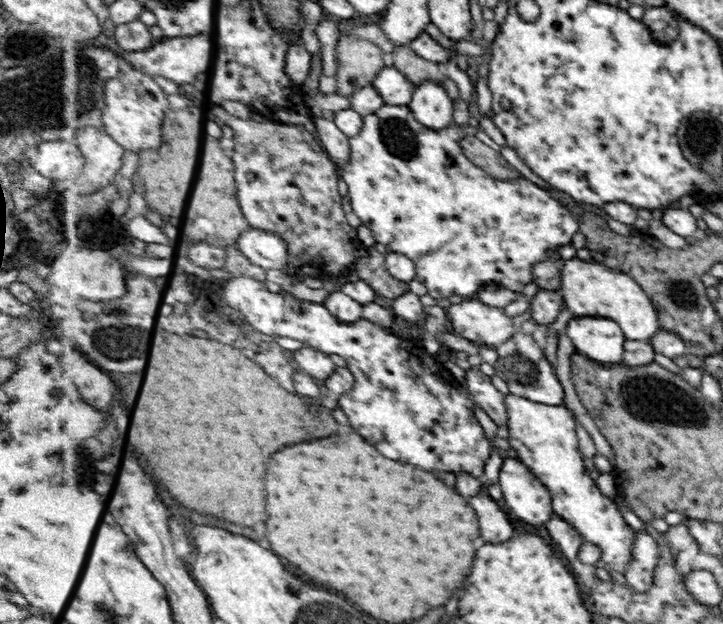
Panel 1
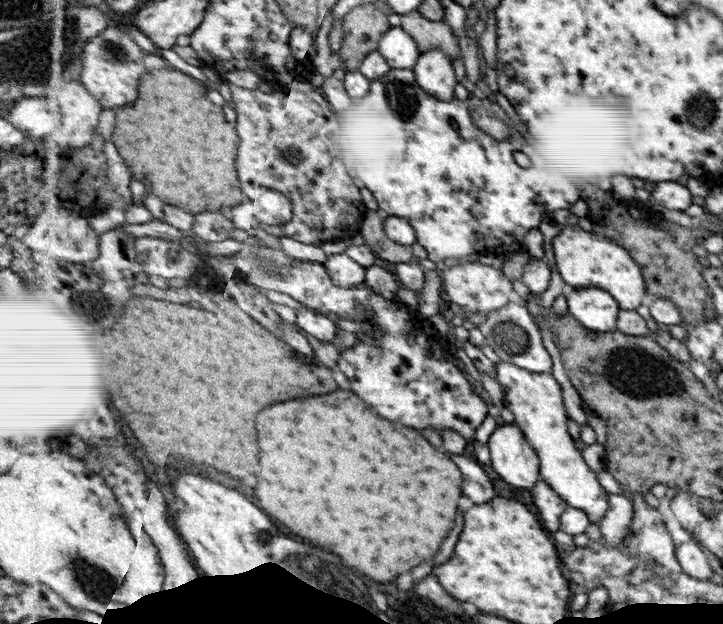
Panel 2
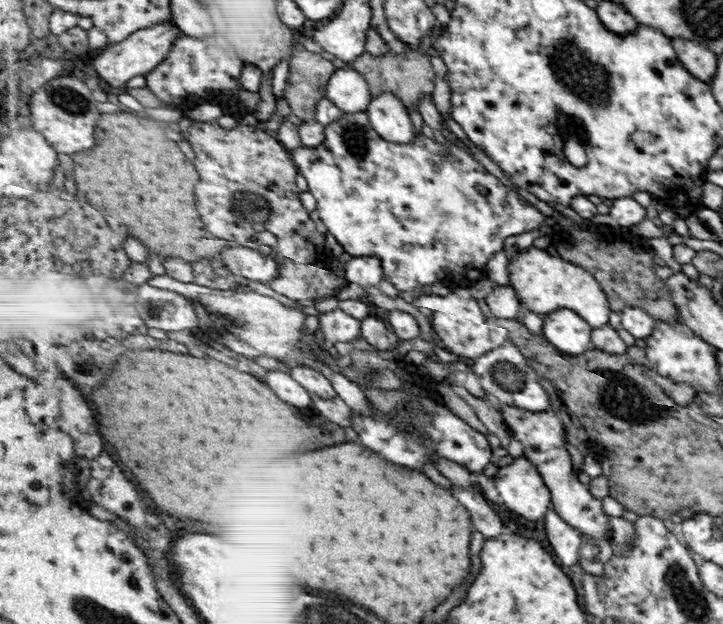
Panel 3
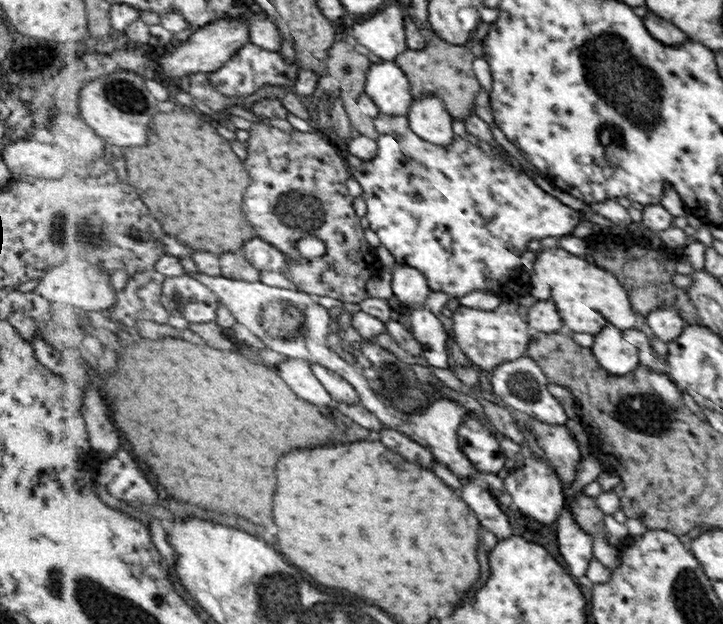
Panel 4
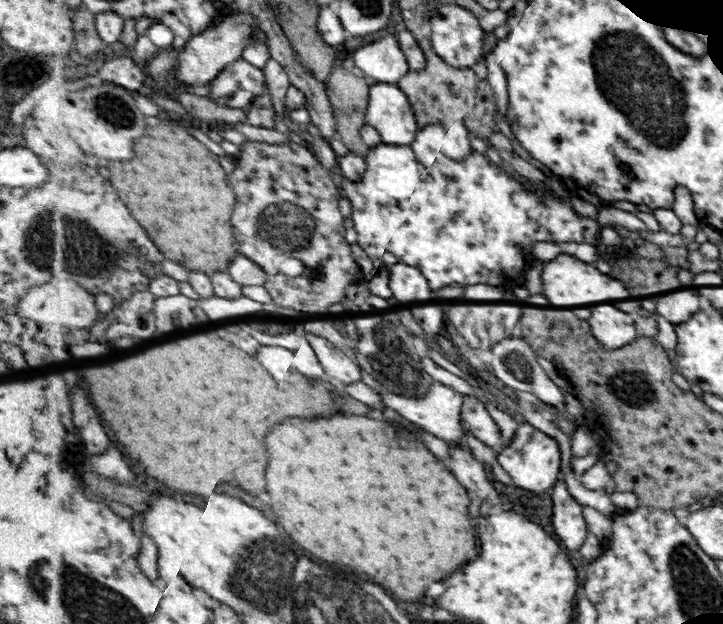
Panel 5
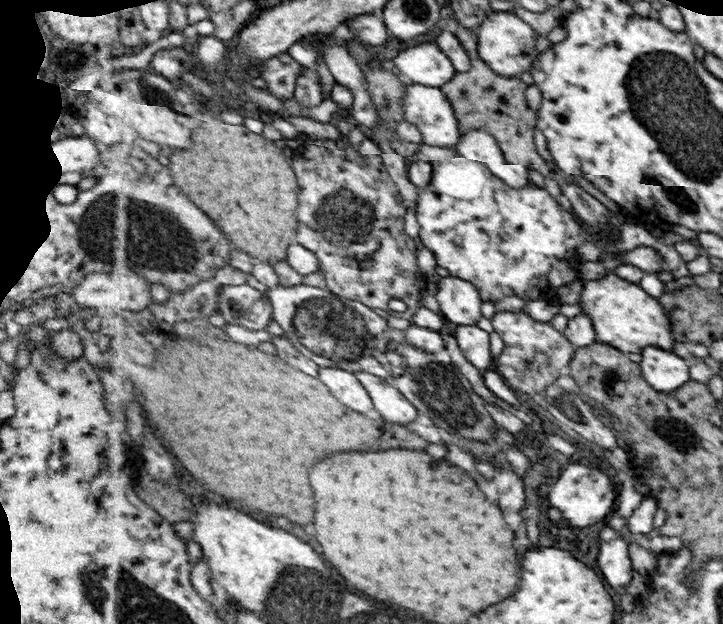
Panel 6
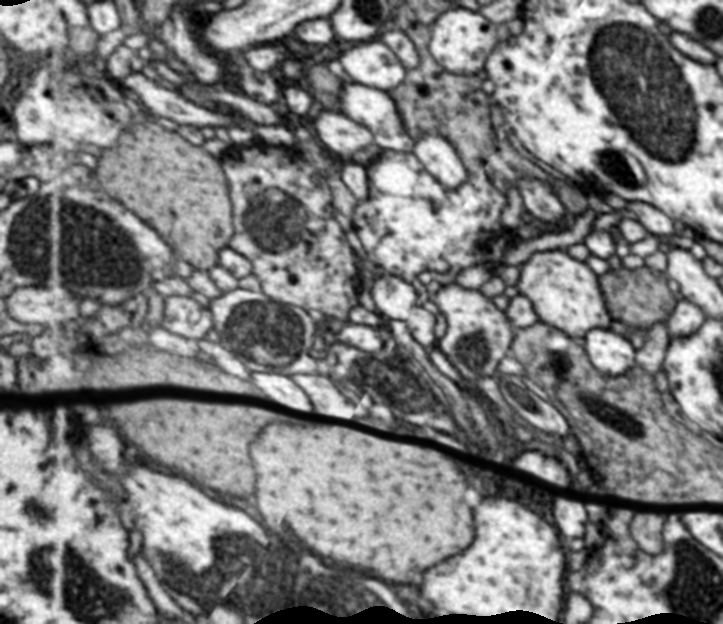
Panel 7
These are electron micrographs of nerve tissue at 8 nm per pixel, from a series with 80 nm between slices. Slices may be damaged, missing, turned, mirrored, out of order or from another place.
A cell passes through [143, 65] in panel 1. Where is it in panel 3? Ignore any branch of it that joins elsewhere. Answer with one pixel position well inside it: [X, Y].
[141, 54]

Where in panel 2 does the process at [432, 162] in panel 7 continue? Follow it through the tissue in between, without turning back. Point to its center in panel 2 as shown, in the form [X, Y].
[435, 73]

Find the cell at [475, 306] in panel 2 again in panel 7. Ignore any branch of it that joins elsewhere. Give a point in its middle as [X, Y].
[479, 335]

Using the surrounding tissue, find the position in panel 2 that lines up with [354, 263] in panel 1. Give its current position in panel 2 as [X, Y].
[355, 224]

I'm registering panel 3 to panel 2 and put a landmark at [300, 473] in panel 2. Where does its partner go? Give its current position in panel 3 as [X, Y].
[312, 529]

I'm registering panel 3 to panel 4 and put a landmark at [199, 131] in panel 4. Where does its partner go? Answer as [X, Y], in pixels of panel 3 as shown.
[144, 131]

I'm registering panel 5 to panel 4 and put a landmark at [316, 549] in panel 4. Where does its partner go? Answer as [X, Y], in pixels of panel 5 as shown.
[312, 523]

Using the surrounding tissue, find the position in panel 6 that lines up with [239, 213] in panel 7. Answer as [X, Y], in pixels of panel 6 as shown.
[306, 209]

